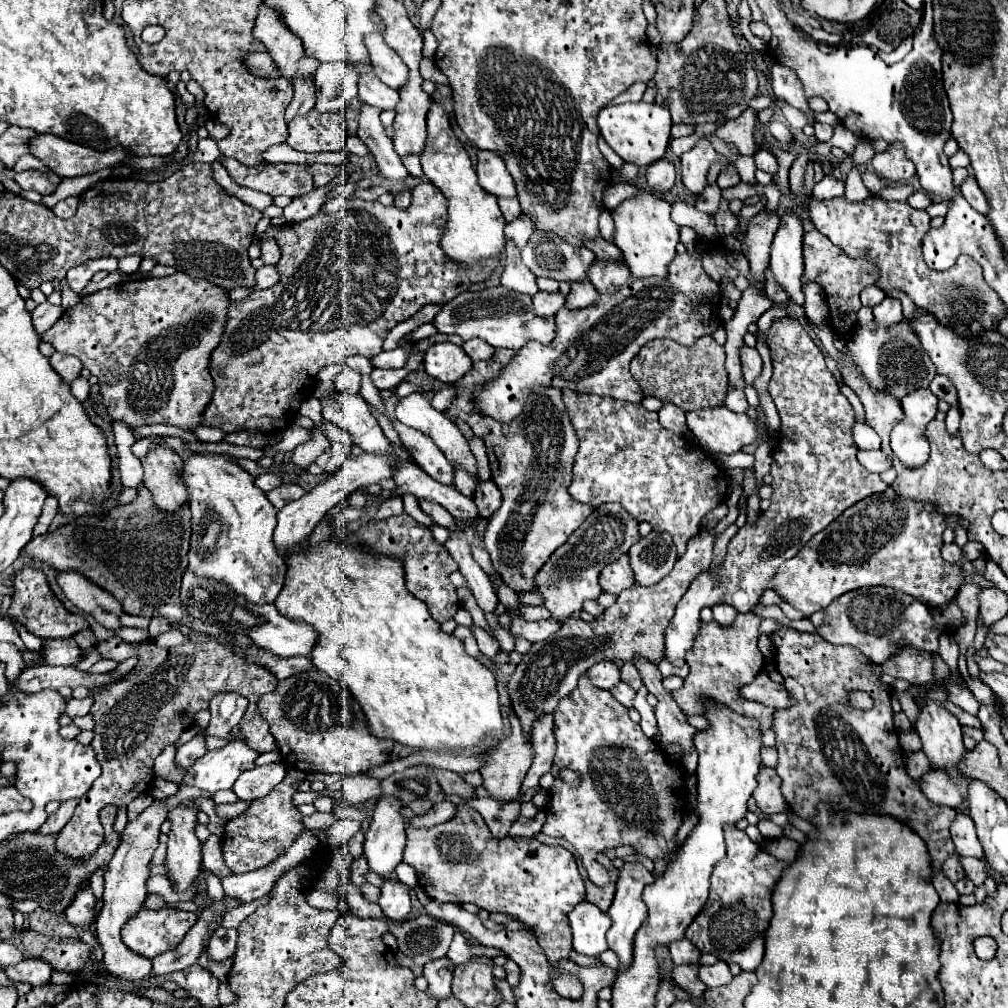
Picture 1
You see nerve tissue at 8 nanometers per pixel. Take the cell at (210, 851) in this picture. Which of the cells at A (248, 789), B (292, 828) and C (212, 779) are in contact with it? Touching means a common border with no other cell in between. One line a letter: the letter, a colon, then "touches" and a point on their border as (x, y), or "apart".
A: apart
B: touches (223, 858)
C: apart

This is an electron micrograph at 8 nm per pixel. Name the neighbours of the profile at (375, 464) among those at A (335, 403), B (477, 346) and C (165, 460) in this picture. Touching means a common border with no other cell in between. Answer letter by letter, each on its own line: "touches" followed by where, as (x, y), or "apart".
A: touches (375, 452)
B: apart
C: apart

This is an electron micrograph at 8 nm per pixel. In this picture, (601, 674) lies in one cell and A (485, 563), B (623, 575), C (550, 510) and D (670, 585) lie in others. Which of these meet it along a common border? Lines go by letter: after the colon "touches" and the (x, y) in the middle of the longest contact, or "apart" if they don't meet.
A: apart
B: apart
C: apart
D: touches (599, 661)

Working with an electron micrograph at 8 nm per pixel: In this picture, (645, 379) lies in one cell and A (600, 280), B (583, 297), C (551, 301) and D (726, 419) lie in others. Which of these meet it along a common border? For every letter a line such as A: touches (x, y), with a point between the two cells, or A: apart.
A: touches (650, 341)
B: apart
C: apart
D: touches (704, 408)

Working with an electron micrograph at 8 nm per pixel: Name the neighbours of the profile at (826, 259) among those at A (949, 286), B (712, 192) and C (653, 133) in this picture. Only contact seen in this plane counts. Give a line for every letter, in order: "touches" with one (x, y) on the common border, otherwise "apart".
A: touches (849, 254)
B: apart
C: apart

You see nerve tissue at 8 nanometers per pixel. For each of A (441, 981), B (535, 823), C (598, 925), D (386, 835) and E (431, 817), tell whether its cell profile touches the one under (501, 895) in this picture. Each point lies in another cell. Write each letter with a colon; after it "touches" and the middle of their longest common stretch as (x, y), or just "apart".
A: apart
B: touches (521, 835)
C: touches (569, 922)
D: touches (406, 842)
E: touches (434, 825)

